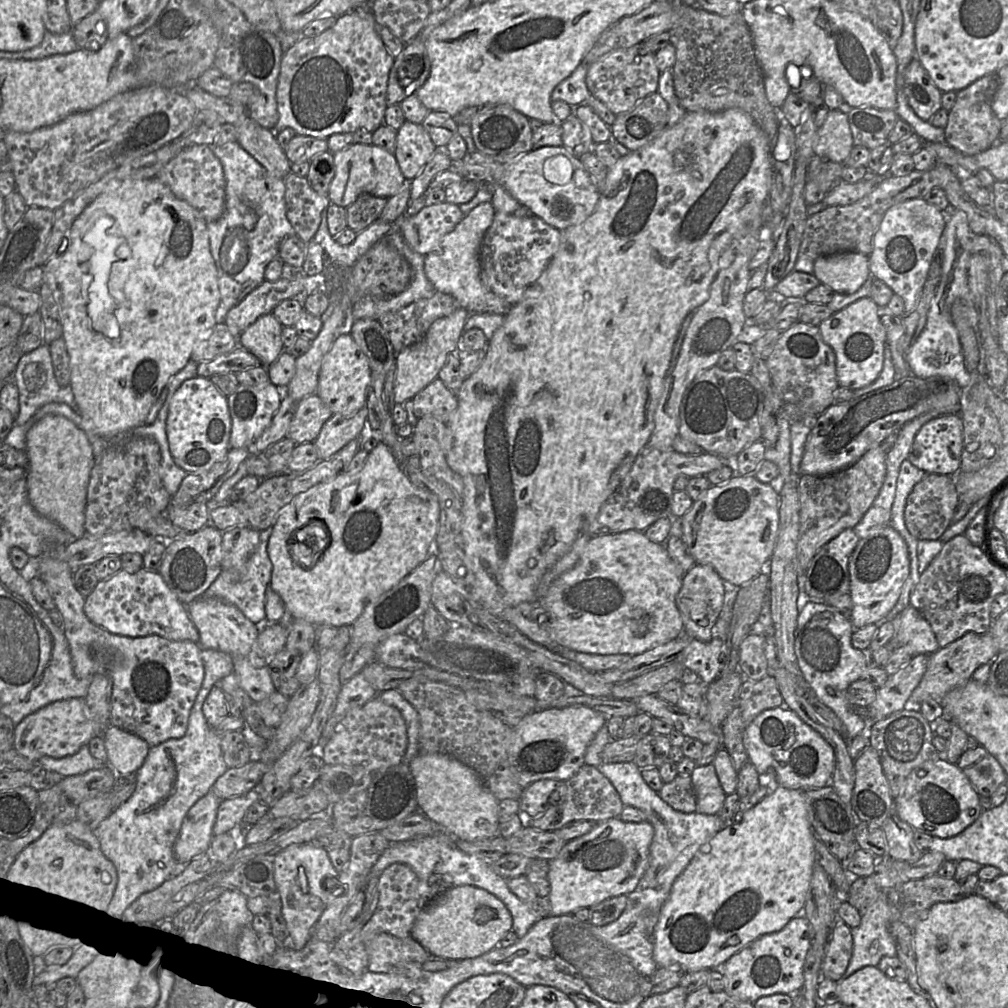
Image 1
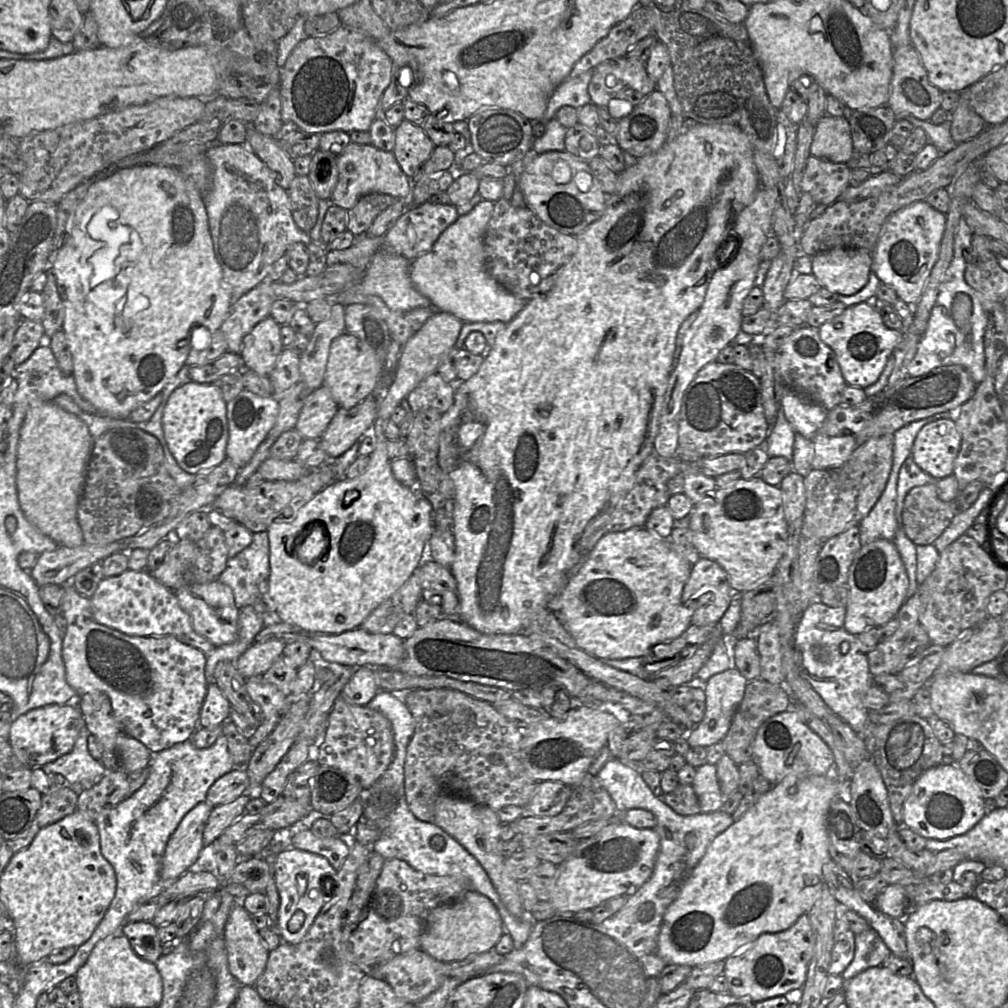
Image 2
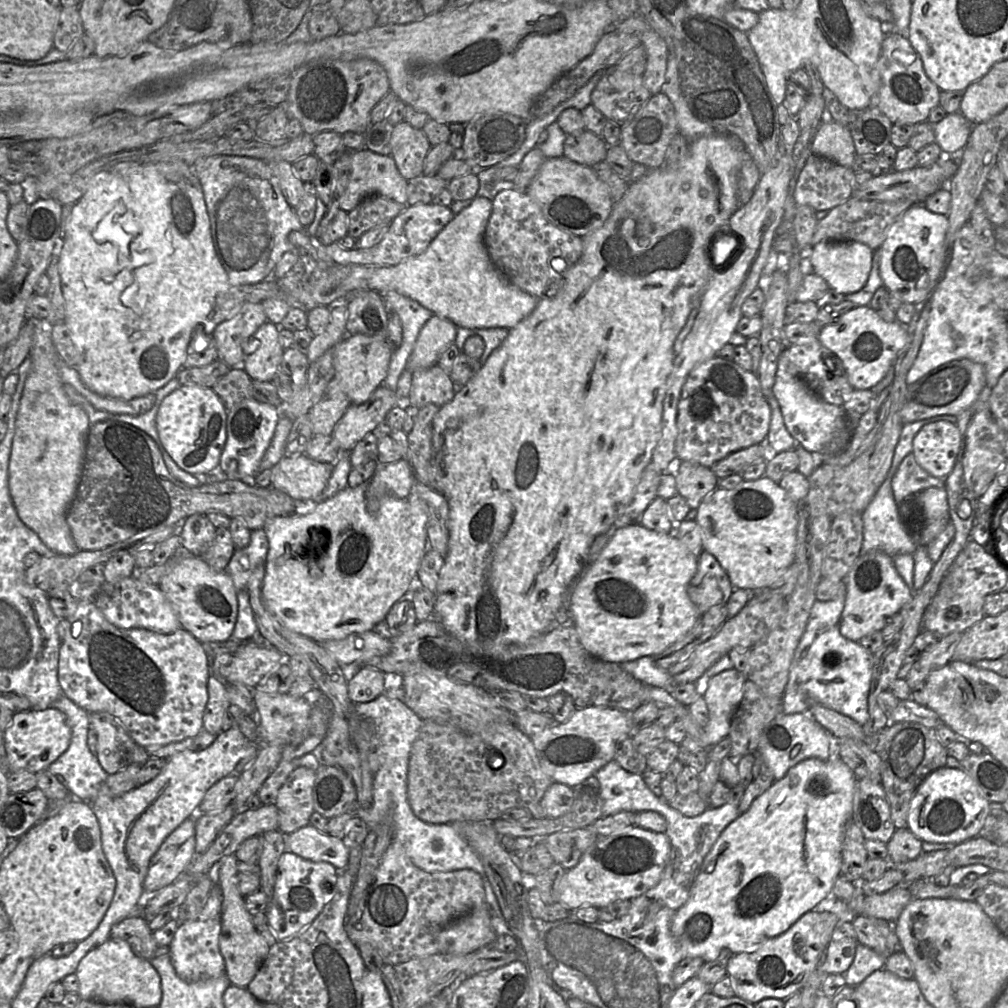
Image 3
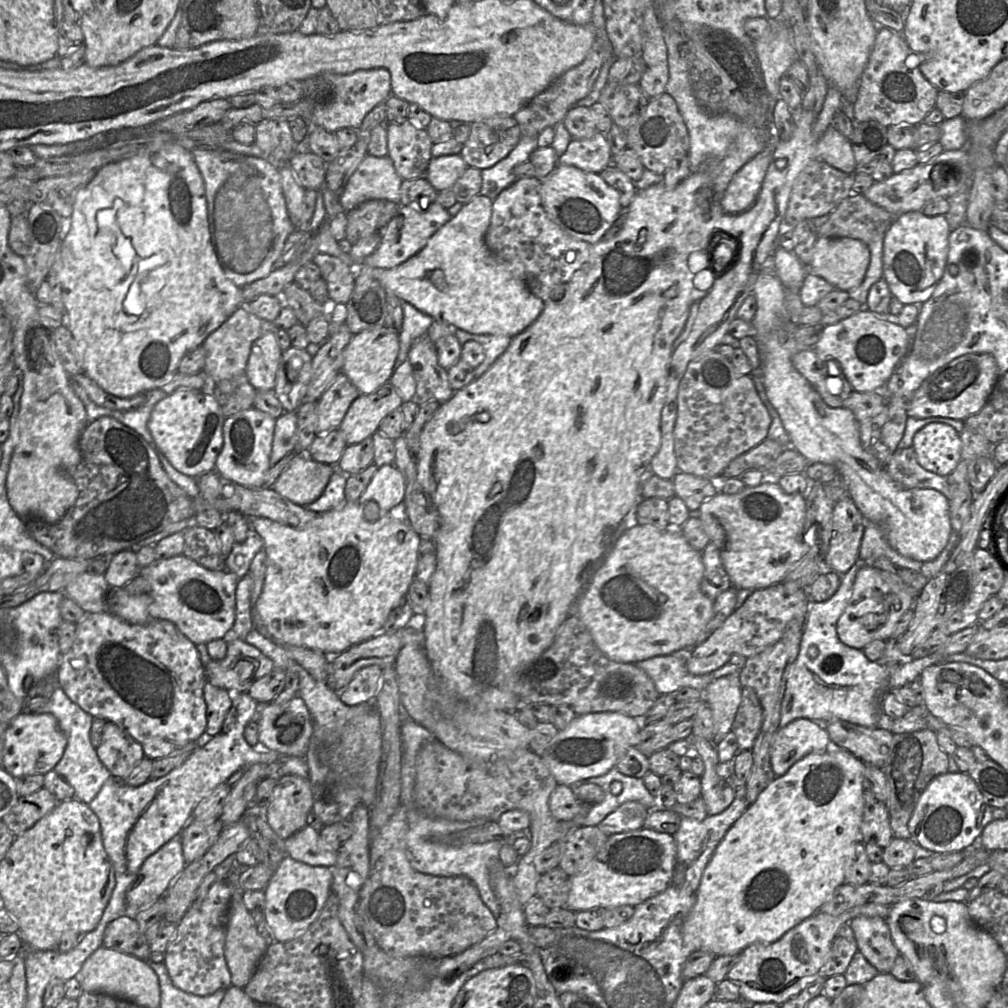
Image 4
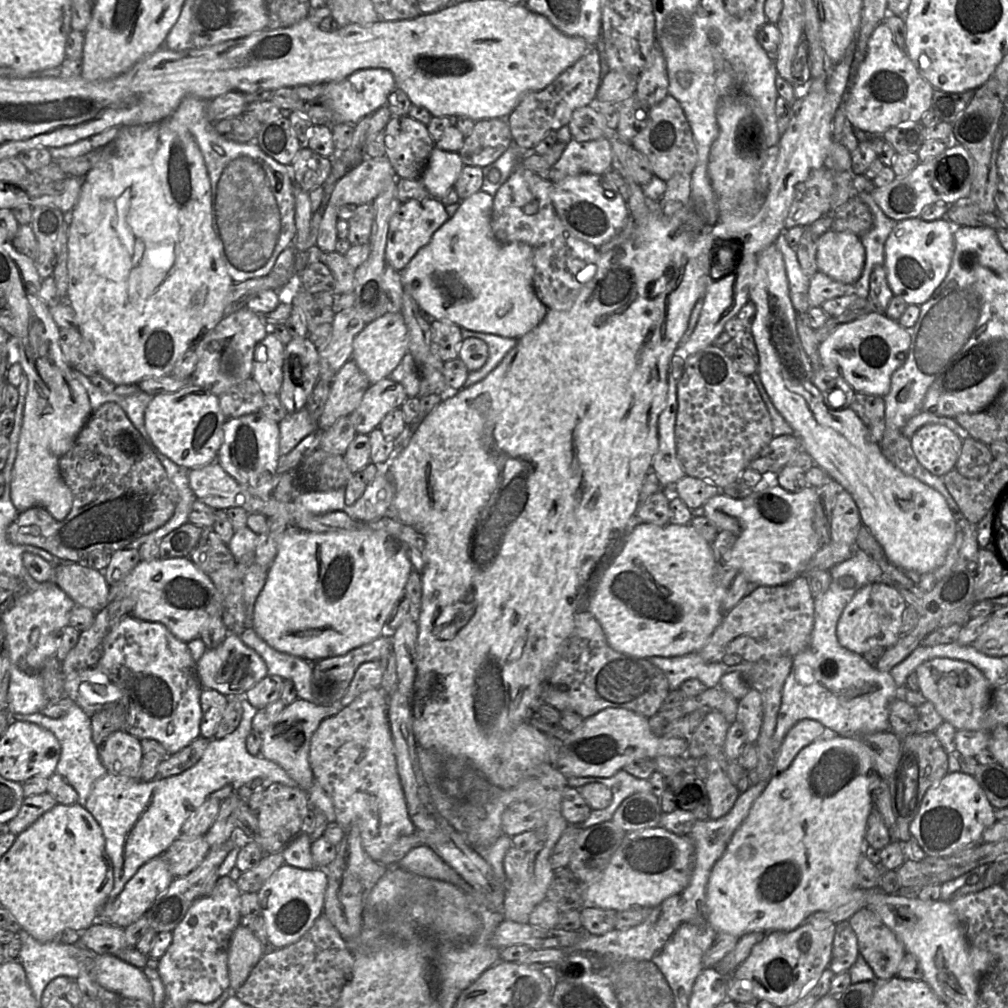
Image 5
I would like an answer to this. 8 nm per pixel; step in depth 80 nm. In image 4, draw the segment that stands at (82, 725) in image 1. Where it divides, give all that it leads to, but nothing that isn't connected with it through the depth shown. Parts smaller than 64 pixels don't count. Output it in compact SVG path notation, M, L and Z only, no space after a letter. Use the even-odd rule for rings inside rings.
M22 711L8 725L4 734L2 768L13 778L25 775L46 774L60 761L67 745L67 738L58 721L50 713Z

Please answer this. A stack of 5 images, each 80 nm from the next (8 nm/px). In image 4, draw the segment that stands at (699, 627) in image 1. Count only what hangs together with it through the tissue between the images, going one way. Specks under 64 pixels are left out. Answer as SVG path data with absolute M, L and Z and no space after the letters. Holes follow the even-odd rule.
M710 542L701 553L704 564L701 591L708 598L715 600L729 589L732 583L722 563L719 550L713 543Z

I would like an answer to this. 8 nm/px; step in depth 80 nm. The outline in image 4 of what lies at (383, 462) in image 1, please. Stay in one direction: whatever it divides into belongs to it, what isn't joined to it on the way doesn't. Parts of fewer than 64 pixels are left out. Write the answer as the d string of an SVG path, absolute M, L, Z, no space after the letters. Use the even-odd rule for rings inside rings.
M346 502L342 507L319 514L302 528L295 528L264 517L249 518L263 539L267 571L262 593L255 605L258 615L274 643L287 647L305 647L326 655L340 654L365 642L384 629L391 611L416 578L421 535L407 520L398 520L389 512L376 521L364 517L363 506Z

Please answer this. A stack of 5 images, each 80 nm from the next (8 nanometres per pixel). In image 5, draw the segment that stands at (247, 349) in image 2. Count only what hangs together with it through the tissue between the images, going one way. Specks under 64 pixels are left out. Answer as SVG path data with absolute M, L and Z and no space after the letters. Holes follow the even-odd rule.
M269 332L255 348L252 378L265 395L278 395L281 389L284 349L285 345L272 332Z

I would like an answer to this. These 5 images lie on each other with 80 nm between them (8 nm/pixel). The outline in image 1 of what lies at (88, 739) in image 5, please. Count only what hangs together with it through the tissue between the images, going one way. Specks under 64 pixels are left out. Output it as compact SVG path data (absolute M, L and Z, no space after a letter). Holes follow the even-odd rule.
M83 745L73 755L62 758L43 756L37 762L44 769L57 772L63 777L84 774L89 770L100 769L105 765L91 755L88 745Z

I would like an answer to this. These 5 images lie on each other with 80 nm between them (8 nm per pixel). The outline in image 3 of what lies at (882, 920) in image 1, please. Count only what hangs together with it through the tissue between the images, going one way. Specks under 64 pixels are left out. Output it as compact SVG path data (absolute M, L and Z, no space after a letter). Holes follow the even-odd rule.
M858 943L854 960L844 974L846 985L856 987L873 972L883 969L887 958Z

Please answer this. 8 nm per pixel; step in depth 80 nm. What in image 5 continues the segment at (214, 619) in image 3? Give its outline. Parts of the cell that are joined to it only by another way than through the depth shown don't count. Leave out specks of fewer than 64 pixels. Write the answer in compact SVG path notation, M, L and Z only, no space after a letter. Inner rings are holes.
M189 557L140 561L120 584L109 588L108 602L123 597L131 597L135 602L132 616L163 624L185 643L200 638L209 619L216 615L222 616L221 594Z

